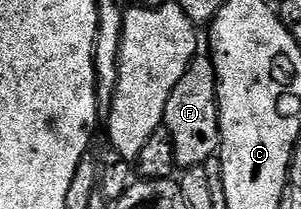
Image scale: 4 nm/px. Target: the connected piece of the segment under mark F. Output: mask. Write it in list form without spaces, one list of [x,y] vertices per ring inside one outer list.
[[[201,54],[194,58],[183,78],[179,78],[175,90],[171,90],[163,126],[171,134],[171,142],[175,142],[178,169],[200,168],[208,165],[212,156],[214,159],[218,155],[221,131],[217,105],[217,71],[208,55]]]

